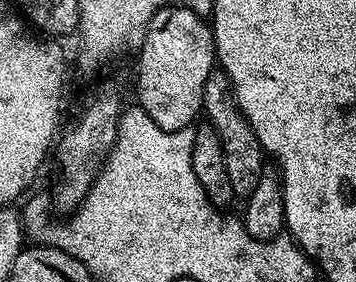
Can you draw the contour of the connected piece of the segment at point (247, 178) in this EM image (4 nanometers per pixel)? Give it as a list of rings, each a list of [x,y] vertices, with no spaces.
[[[214,71],[209,74],[205,88],[203,113],[208,124],[212,125],[214,131],[221,137],[223,159],[227,159],[227,172],[231,179],[234,198],[248,199],[251,191],[255,191],[255,187],[259,187],[259,179],[263,172],[261,164],[267,161],[267,157],[260,143],[255,139],[253,128],[247,123],[247,119],[241,114],[241,108],[233,100],[229,80],[225,73]]]

